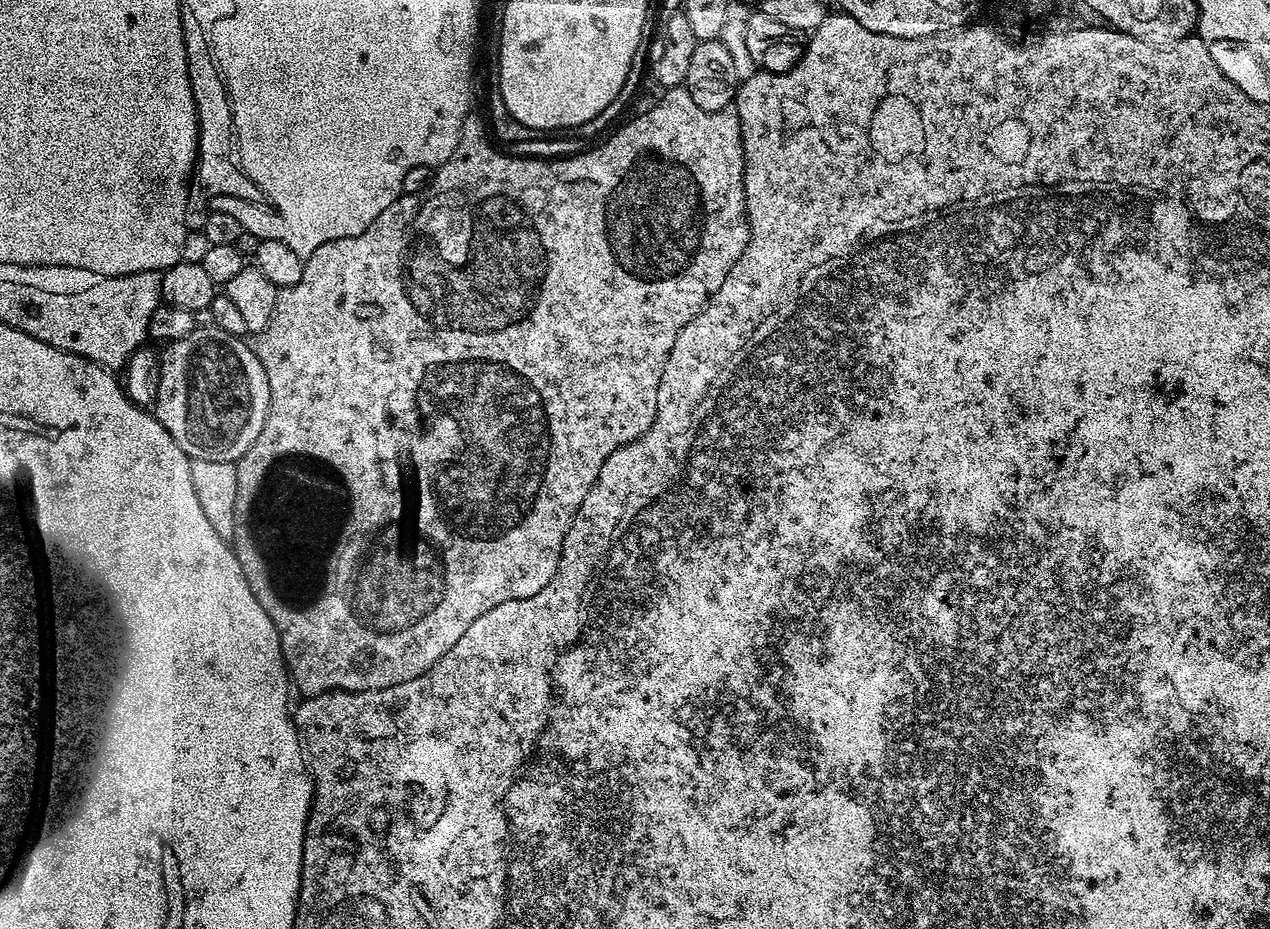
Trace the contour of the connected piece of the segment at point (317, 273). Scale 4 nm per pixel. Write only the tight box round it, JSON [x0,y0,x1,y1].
[254,87,748,697]

